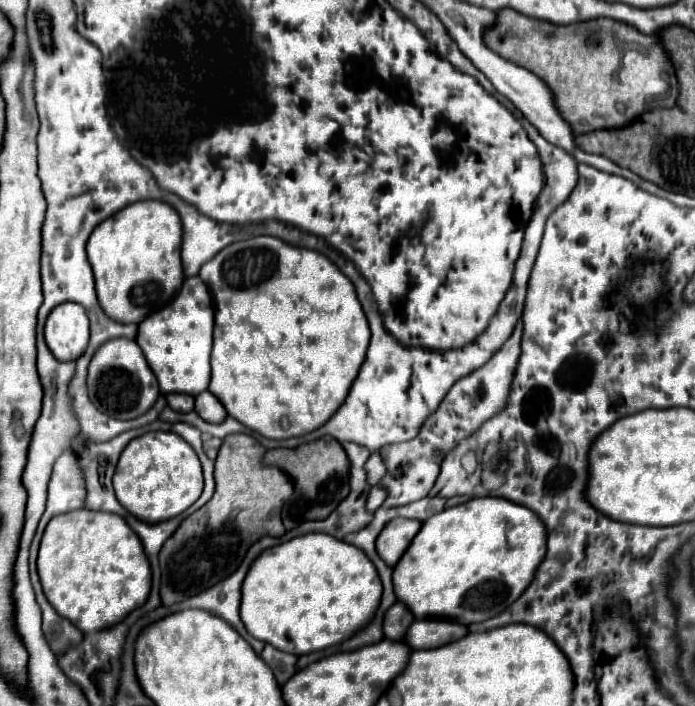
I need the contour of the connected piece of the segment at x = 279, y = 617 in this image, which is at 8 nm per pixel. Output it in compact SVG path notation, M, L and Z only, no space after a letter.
M310 532L264 550L250 566L240 602L240 618L256 640L268 642L278 650L302 656L316 650L330 648L348 640L354 632L366 626L380 604L380 578L368 556L330 534Z

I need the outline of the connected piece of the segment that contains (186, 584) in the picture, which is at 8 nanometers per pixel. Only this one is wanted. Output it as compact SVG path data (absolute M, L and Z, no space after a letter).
M230 434L224 438L216 458L214 496L200 510L192 512L160 550L162 604L170 606L174 602L182 602L206 590L208 586L214 586L238 568L252 542L266 534L284 534L280 510L292 494L292 482L280 468L264 466L264 474L258 476L262 468L262 456L254 454L264 452L264 446L252 436Z

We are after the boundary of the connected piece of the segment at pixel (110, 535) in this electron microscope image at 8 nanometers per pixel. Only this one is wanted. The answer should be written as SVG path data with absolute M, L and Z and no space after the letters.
M86 508L52 518L44 530L38 554L38 574L48 602L84 634L120 622L128 612L146 602L150 592L150 564L140 538L118 514L92 512Z

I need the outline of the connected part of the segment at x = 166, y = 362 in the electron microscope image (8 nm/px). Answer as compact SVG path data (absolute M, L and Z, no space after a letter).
M198 276L186 278L178 292L178 298L174 298L172 304L140 322L136 342L142 348L148 366L158 378L161 394L182 393L197 396L208 388L213 326L212 296Z

